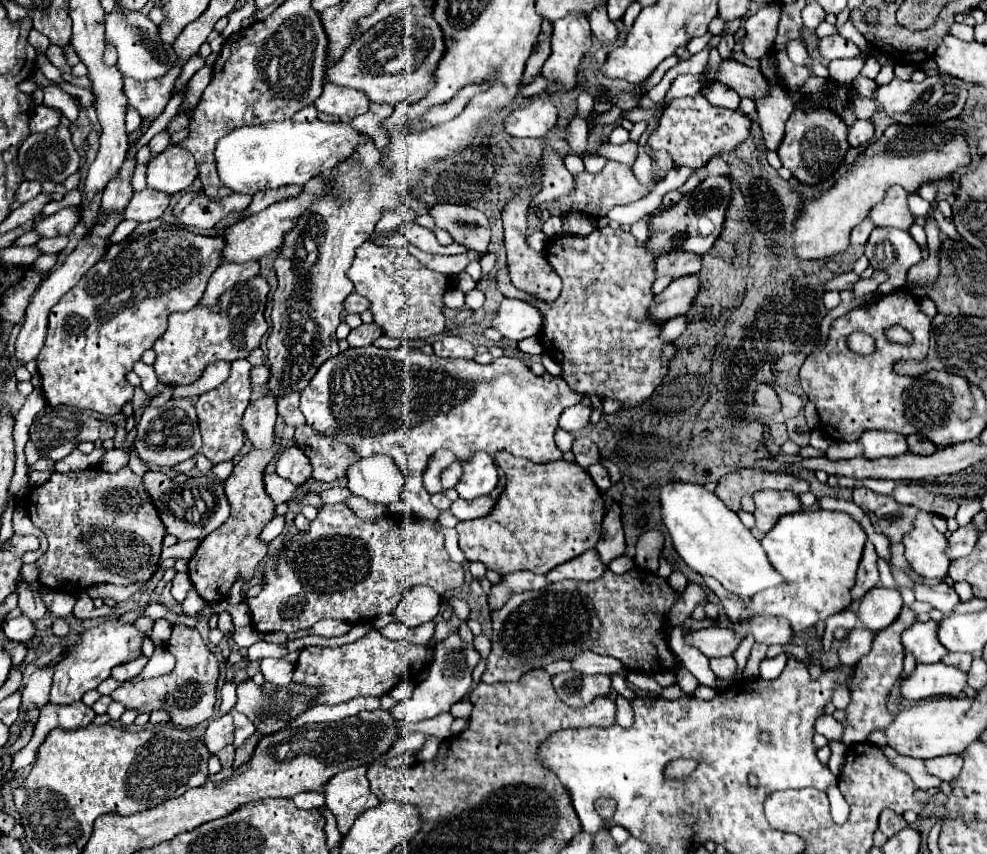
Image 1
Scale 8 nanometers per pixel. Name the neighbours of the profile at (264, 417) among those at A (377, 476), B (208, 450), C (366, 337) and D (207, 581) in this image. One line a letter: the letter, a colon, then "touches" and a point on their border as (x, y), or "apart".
A: apart
B: touches (241, 420)
C: apart
D: touches (268, 449)

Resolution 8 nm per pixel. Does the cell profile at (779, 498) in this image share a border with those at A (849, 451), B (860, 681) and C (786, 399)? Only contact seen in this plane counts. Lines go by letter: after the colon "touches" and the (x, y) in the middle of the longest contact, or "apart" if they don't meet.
A: apart
B: apart
C: apart

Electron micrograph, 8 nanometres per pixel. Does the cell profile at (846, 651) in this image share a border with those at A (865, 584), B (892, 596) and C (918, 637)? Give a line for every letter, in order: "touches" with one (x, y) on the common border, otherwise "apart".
A: apart
B: touches (867, 629)
C: apart

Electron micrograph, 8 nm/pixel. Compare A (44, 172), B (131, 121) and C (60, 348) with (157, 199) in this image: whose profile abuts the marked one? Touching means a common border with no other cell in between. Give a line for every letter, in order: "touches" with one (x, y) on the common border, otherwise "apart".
A: apart
B: apart
C: touches (149, 220)

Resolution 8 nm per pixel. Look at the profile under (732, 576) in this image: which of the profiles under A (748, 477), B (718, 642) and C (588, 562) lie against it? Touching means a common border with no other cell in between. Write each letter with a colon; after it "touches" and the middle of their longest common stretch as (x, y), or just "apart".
A: touches (724, 503)
B: apart
C: apart

